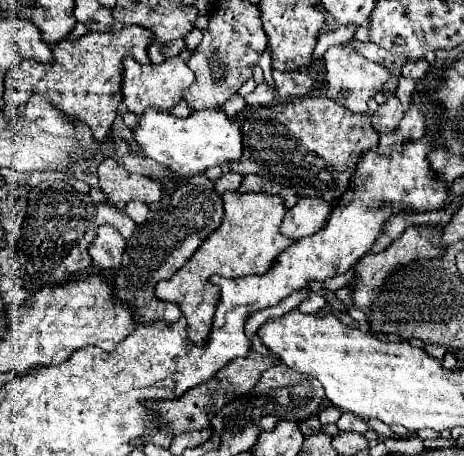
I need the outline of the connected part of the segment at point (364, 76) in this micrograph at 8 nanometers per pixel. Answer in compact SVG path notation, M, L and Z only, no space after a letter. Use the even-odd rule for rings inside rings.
M329 47L325 53L325 69L327 69L327 97L335 103L347 107L353 113L365 113L367 101L385 89L387 79L391 77L389 71L379 71L381 65L367 61L357 51L349 51L343 47Z

